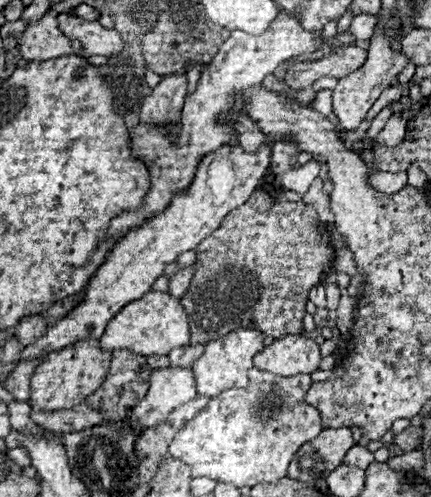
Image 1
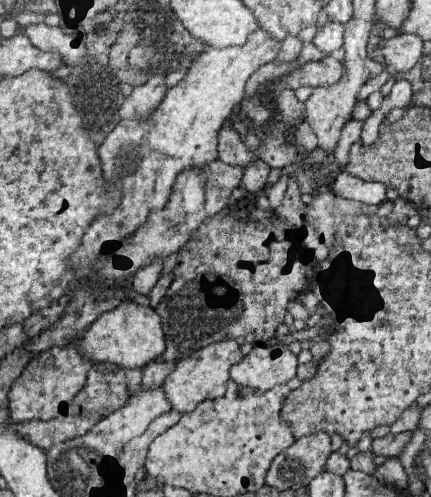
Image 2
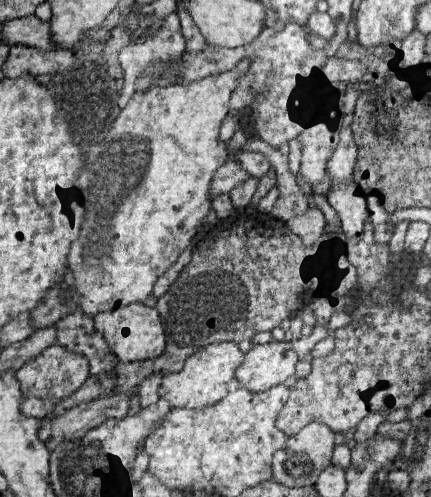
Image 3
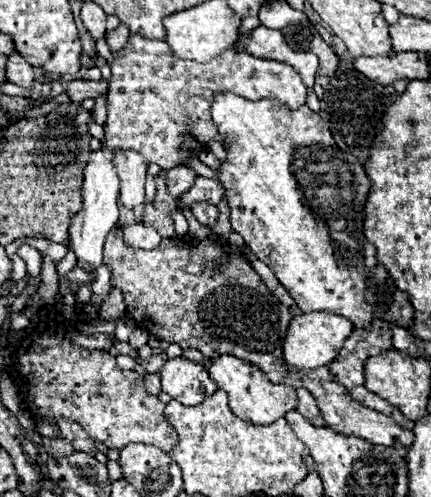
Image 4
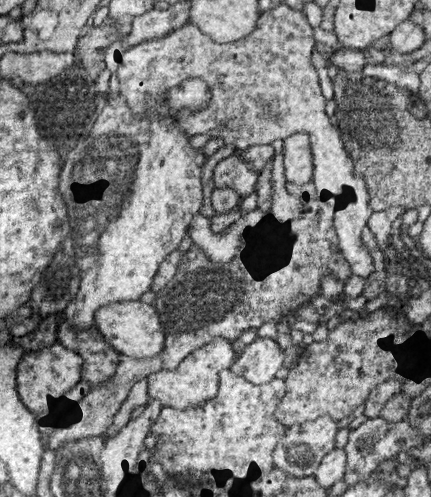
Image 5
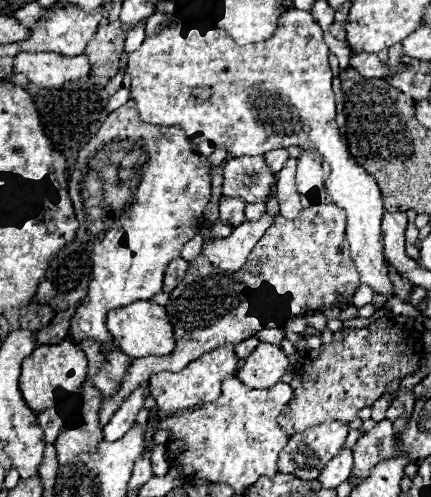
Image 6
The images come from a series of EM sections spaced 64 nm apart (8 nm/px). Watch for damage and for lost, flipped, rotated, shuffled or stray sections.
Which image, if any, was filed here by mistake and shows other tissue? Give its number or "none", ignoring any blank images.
none

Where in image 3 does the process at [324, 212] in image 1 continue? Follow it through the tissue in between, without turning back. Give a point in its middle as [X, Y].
[293, 202]

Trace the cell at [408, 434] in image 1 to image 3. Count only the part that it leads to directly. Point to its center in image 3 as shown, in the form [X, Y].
[399, 431]

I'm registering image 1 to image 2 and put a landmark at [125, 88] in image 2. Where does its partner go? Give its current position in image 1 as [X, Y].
[150, 76]

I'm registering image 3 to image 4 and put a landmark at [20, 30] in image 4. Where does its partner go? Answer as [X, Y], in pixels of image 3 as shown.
[412, 5]

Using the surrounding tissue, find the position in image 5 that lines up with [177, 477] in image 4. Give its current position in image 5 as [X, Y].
[277, 455]

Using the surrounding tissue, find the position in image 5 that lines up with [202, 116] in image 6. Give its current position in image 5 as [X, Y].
[191, 113]

